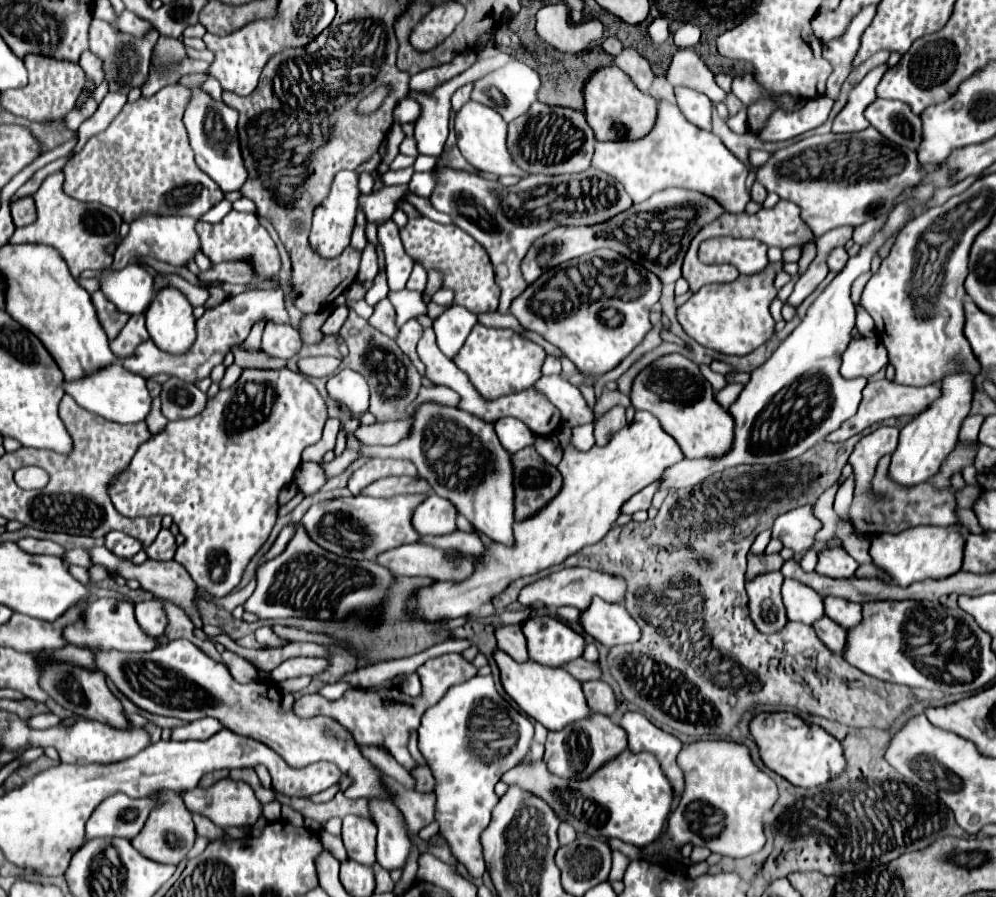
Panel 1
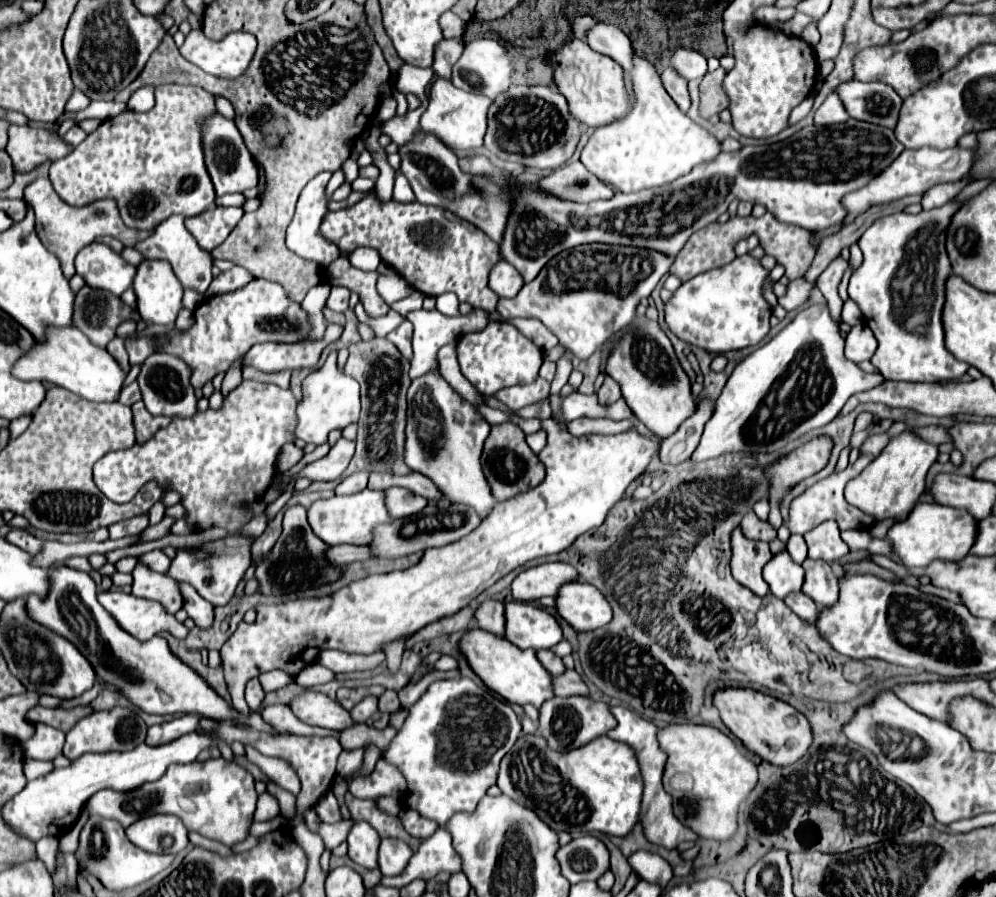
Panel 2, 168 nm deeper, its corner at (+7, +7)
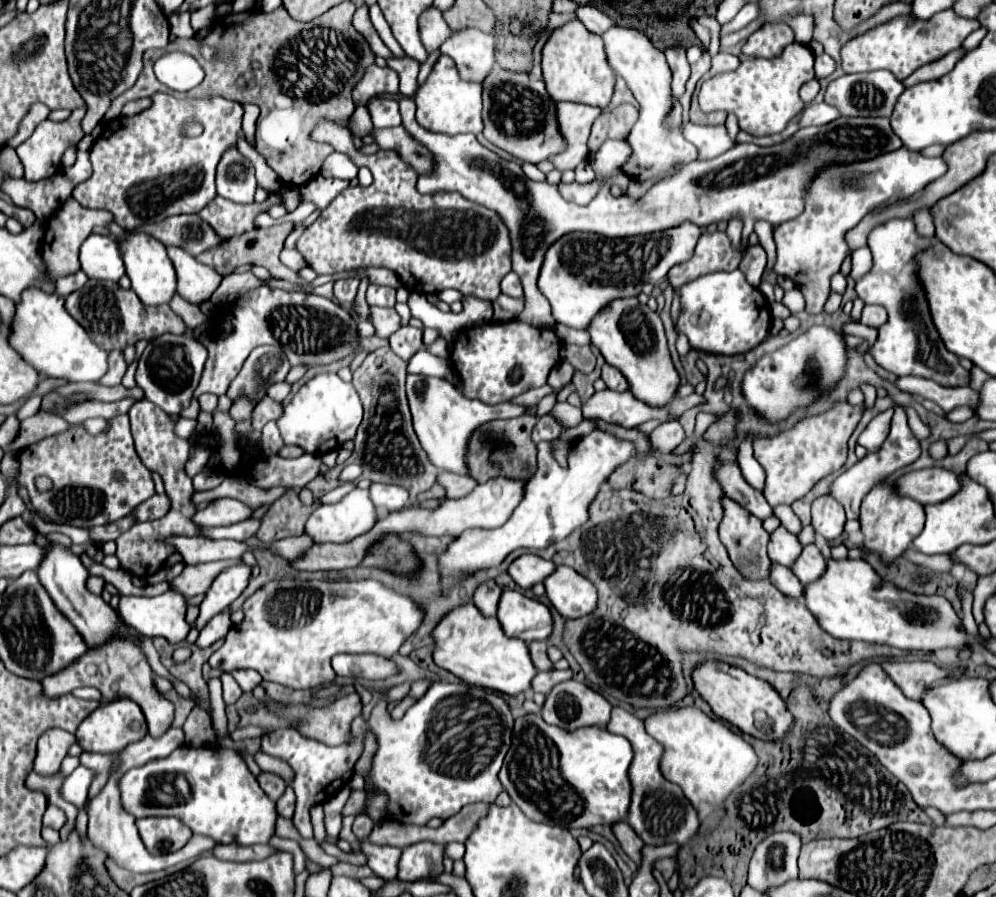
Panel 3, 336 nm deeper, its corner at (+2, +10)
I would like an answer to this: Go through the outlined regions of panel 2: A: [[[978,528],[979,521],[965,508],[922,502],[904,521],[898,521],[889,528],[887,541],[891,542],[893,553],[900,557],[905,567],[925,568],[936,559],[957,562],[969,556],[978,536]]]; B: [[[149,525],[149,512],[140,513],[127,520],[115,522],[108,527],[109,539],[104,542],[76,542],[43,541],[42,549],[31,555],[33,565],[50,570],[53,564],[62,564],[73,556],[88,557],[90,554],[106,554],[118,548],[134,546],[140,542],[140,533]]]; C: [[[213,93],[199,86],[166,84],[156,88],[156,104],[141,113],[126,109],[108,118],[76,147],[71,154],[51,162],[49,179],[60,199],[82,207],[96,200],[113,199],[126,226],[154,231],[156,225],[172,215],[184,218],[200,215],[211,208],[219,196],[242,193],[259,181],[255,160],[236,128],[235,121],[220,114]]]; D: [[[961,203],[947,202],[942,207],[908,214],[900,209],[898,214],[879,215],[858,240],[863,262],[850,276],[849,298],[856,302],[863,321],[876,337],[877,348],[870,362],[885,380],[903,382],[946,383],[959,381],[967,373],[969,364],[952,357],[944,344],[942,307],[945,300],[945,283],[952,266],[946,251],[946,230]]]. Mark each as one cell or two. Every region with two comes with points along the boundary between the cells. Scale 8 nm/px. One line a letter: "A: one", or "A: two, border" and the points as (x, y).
A: one
B: two, border (138, 535), (132, 534), (117, 539), (108, 539)
C: two, border (218, 113), (213, 113), (202, 123), (204, 162), (216, 197)
D: one

